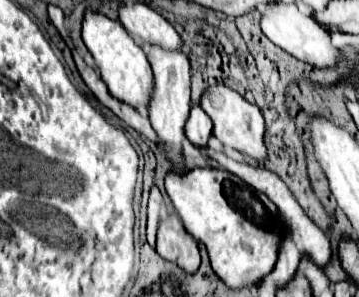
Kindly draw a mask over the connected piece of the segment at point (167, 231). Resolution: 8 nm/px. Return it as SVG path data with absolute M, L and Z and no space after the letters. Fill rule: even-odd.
M171 215L161 221L157 231L157 253L165 261L179 265L179 269L187 275L195 275L201 263L197 241L185 231L177 215Z

